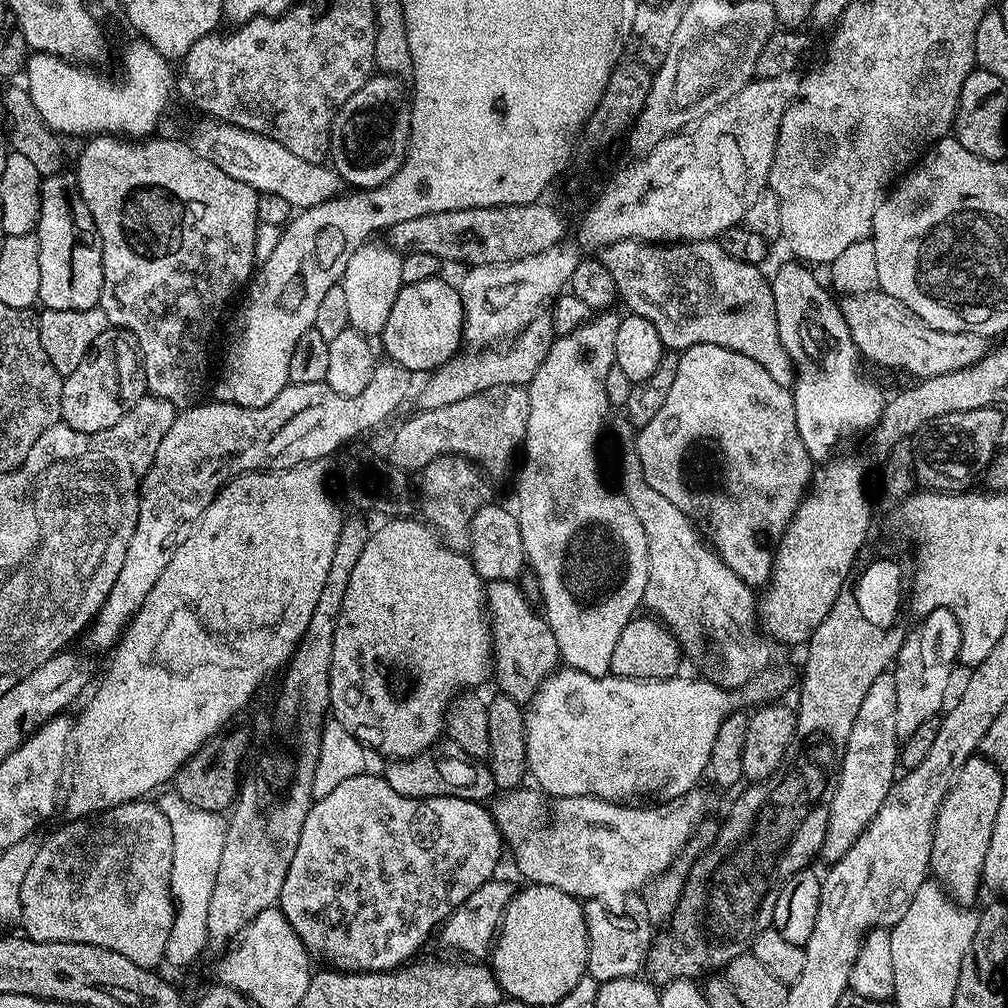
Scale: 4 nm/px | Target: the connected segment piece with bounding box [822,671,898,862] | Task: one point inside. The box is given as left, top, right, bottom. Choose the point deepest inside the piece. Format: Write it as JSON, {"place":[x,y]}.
{"place":[869,768]}

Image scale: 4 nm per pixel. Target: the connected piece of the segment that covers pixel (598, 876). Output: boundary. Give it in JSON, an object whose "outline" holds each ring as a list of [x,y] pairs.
{"outline":[[[521,786],[505,791],[501,795],[504,797],[496,805],[491,805],[490,811],[500,827],[507,851],[512,851],[516,868],[528,884],[555,884],[558,890],[581,902],[606,900],[639,893],[677,863],[676,855],[687,846],[692,831],[703,822],[708,812],[708,796],[700,791],[671,797],[660,802],[664,804],[652,804],[649,808],[624,808],[628,806],[599,800],[597,796],[561,796],[553,803],[556,805],[551,812],[545,793],[532,786]]]}

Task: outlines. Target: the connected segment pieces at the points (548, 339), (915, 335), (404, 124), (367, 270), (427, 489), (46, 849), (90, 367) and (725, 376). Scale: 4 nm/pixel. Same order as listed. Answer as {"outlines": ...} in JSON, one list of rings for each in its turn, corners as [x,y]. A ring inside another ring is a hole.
{"outlines":[[[[540,314],[515,337],[513,352],[508,352],[500,358],[494,350],[470,350],[472,352],[468,354],[462,352],[453,356],[425,379],[427,382],[418,396],[418,406],[422,410],[437,409],[499,385],[525,387],[545,361],[555,337],[551,317]]],[[[879,290],[845,295],[839,305],[846,326],[850,326],[850,338],[861,357],[886,368],[901,368],[912,378],[941,376],[962,370],[981,360],[986,351],[985,337],[973,332],[934,330],[934,326],[922,322],[906,302],[898,302],[898,298],[890,298],[890,294]]],[[[373,74],[363,86],[345,104],[342,104],[332,123],[330,141],[330,164],[345,185],[356,190],[377,188],[385,184],[394,173],[404,165],[404,156],[408,152],[408,142],[412,139],[412,106],[410,92],[405,81],[398,76]]],[[[369,242],[354,250],[354,258],[346,262],[344,277],[340,280],[342,290],[346,290],[348,304],[348,319],[351,327],[357,328],[360,333],[369,338],[376,338],[383,333],[386,318],[390,318],[390,310],[394,307],[394,298],[398,298],[402,282],[402,262],[404,256],[395,248],[388,247],[387,243]]],[[[439,456],[429,462],[425,468],[419,469],[418,472],[418,508],[422,513],[423,519],[438,533],[441,540],[448,547],[453,548],[456,552],[468,552],[468,531],[470,522],[474,514],[483,504],[489,503],[492,488],[487,484],[485,473],[477,465],[473,464],[467,456]]],[[[145,798],[142,800],[132,800],[128,804],[119,804],[117,808],[108,808],[105,812],[93,815],[91,818],[76,818],[71,822],[72,824],[64,824],[57,830],[53,836],[44,836],[38,854],[31,863],[29,870],[26,873],[26,878],[23,879],[21,885],[21,916],[19,923],[24,924],[22,929],[23,935],[30,940],[37,940],[38,942],[82,942],[83,944],[89,944],[90,946],[102,946],[106,950],[114,950],[114,954],[123,954],[126,958],[130,958],[130,962],[134,962],[134,966],[142,966],[143,968],[151,968],[153,970],[159,969],[159,964],[165,963],[164,955],[166,954],[166,942],[170,938],[170,930],[172,929],[172,923],[176,917],[176,906],[172,898],[172,887],[170,886],[170,874],[172,873],[172,867],[174,866],[174,834],[170,834],[170,822],[166,818],[166,814],[162,814],[159,803],[153,802],[151,799]]],[[[110,326],[102,334],[98,334],[86,358],[78,362],[78,370],[64,377],[60,397],[60,418],[63,423],[69,424],[79,432],[101,432],[114,426],[114,422],[124,417],[139,402],[140,397],[145,395],[145,392],[144,363],[140,361],[140,348],[136,345],[134,334],[130,334],[125,328]]],[[[695,344],[683,349],[679,357],[678,374],[670,395],[662,402],[662,410],[635,433],[634,447],[638,462],[642,462],[642,474],[678,510],[712,524],[714,551],[738,578],[753,586],[763,585],[772,573],[776,545],[814,475],[812,455],[802,446],[802,434],[798,434],[792,393],[774,382],[754,358],[726,350],[726,346]]]]}

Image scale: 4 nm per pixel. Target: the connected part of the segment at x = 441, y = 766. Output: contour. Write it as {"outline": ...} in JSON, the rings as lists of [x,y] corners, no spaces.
{"outline":[[[421,754],[413,756],[411,760],[397,759],[386,771],[386,779],[398,794],[406,798],[426,798],[427,796],[453,796],[454,798],[466,798],[467,800],[487,801],[491,792],[497,791],[492,773],[483,763],[463,755],[456,756],[432,756],[433,754]]]}

